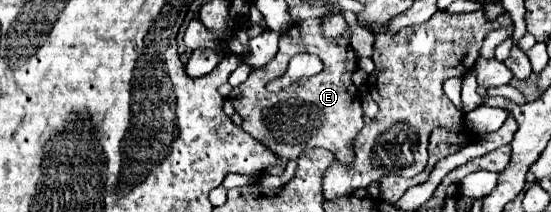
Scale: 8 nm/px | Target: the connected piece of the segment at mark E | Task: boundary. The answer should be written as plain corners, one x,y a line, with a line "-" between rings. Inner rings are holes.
320,18
294,22
286,32
282,32
276,58
262,70
252,70
244,84
232,88
230,100
234,104
234,110
242,116
242,128
280,156
280,164
272,166
268,174
280,176
290,160
298,160
304,148
314,146
336,152
338,160
346,164
354,160
350,144
364,126
364,112
360,106
358,88
352,84
352,74
358,68
358,56
350,44
350,36
352,30
346,28
346,34
336,40
328,40
322,34
-
300,52
316,54
324,64
322,72
312,78
300,78
284,90
268,92
266,84
280,78
286,72
292,56

